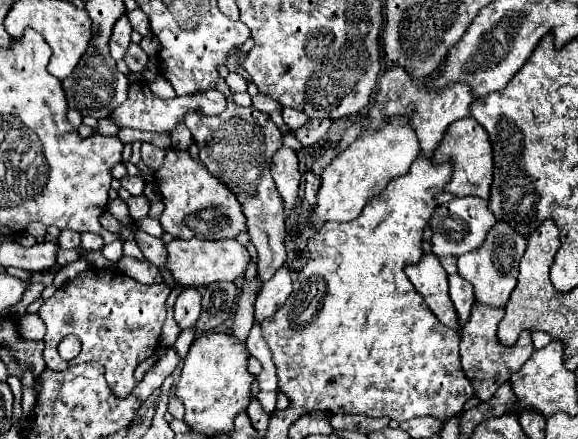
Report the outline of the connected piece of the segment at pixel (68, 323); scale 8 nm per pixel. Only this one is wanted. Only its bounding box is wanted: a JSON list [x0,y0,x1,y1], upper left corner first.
[37,269,171,397]

